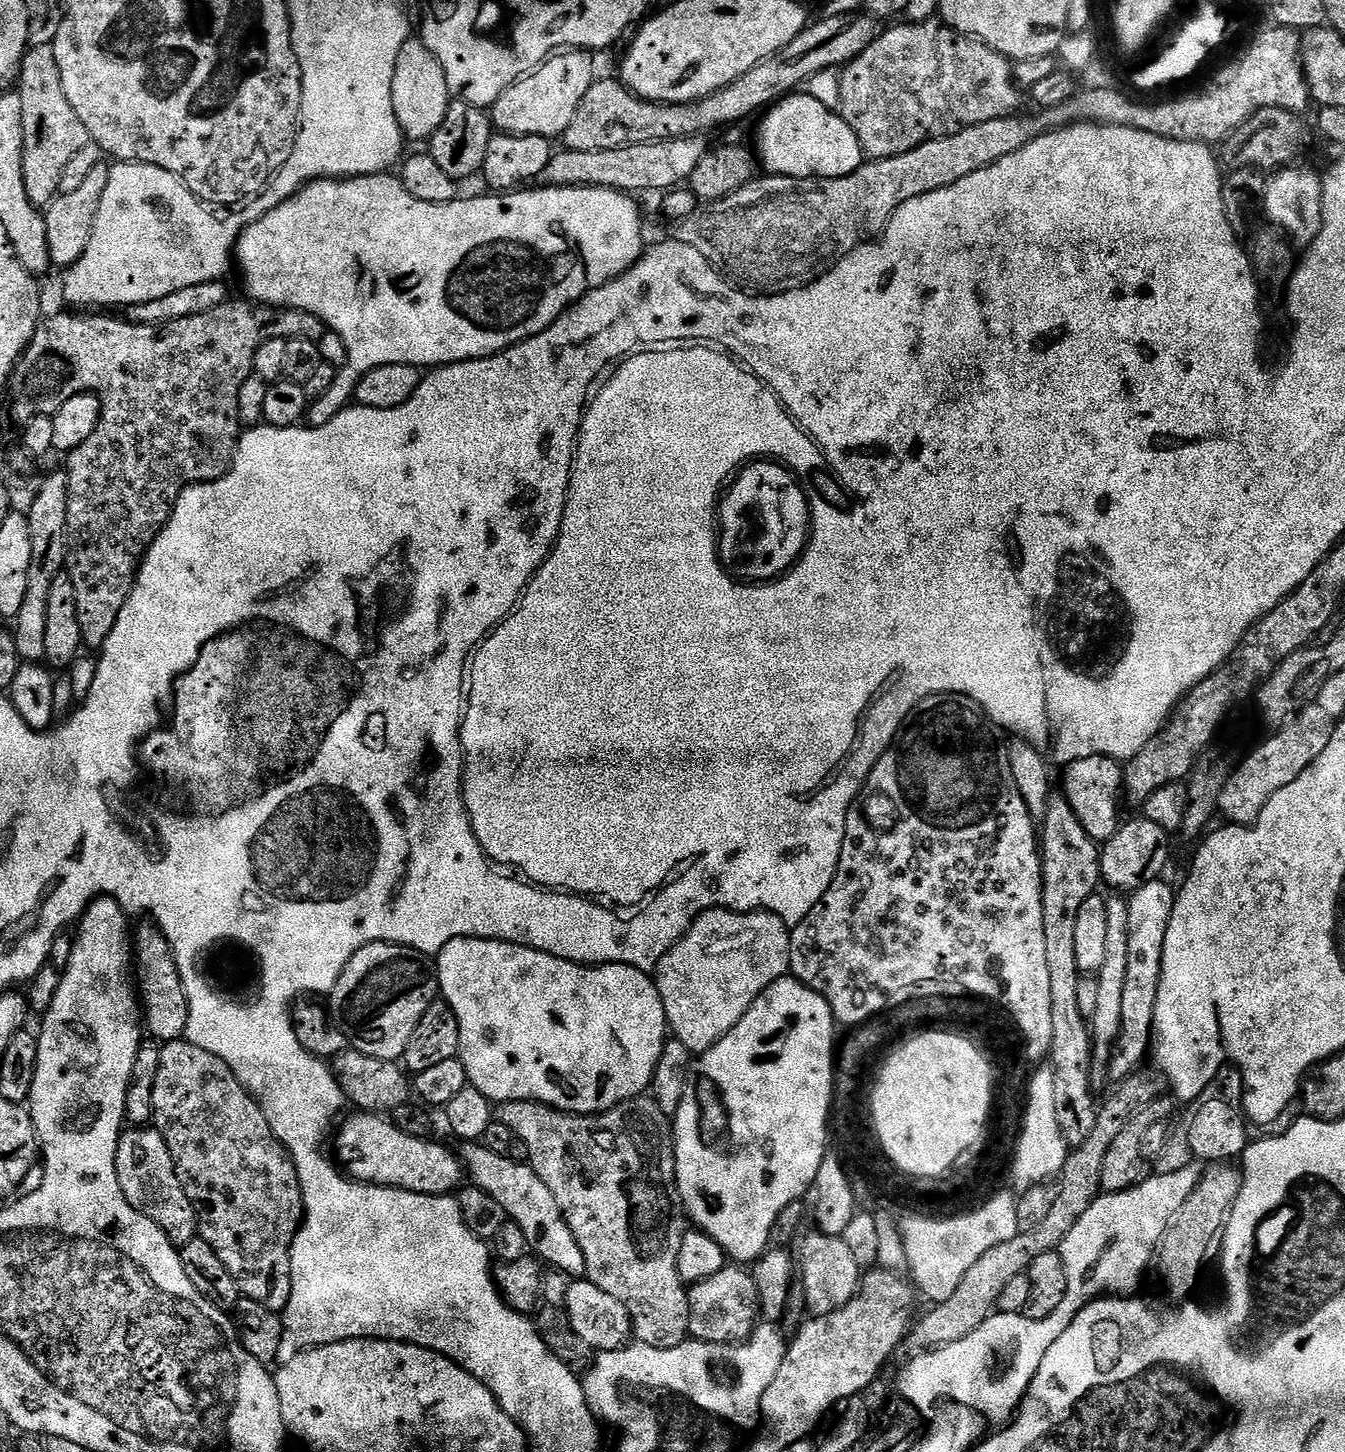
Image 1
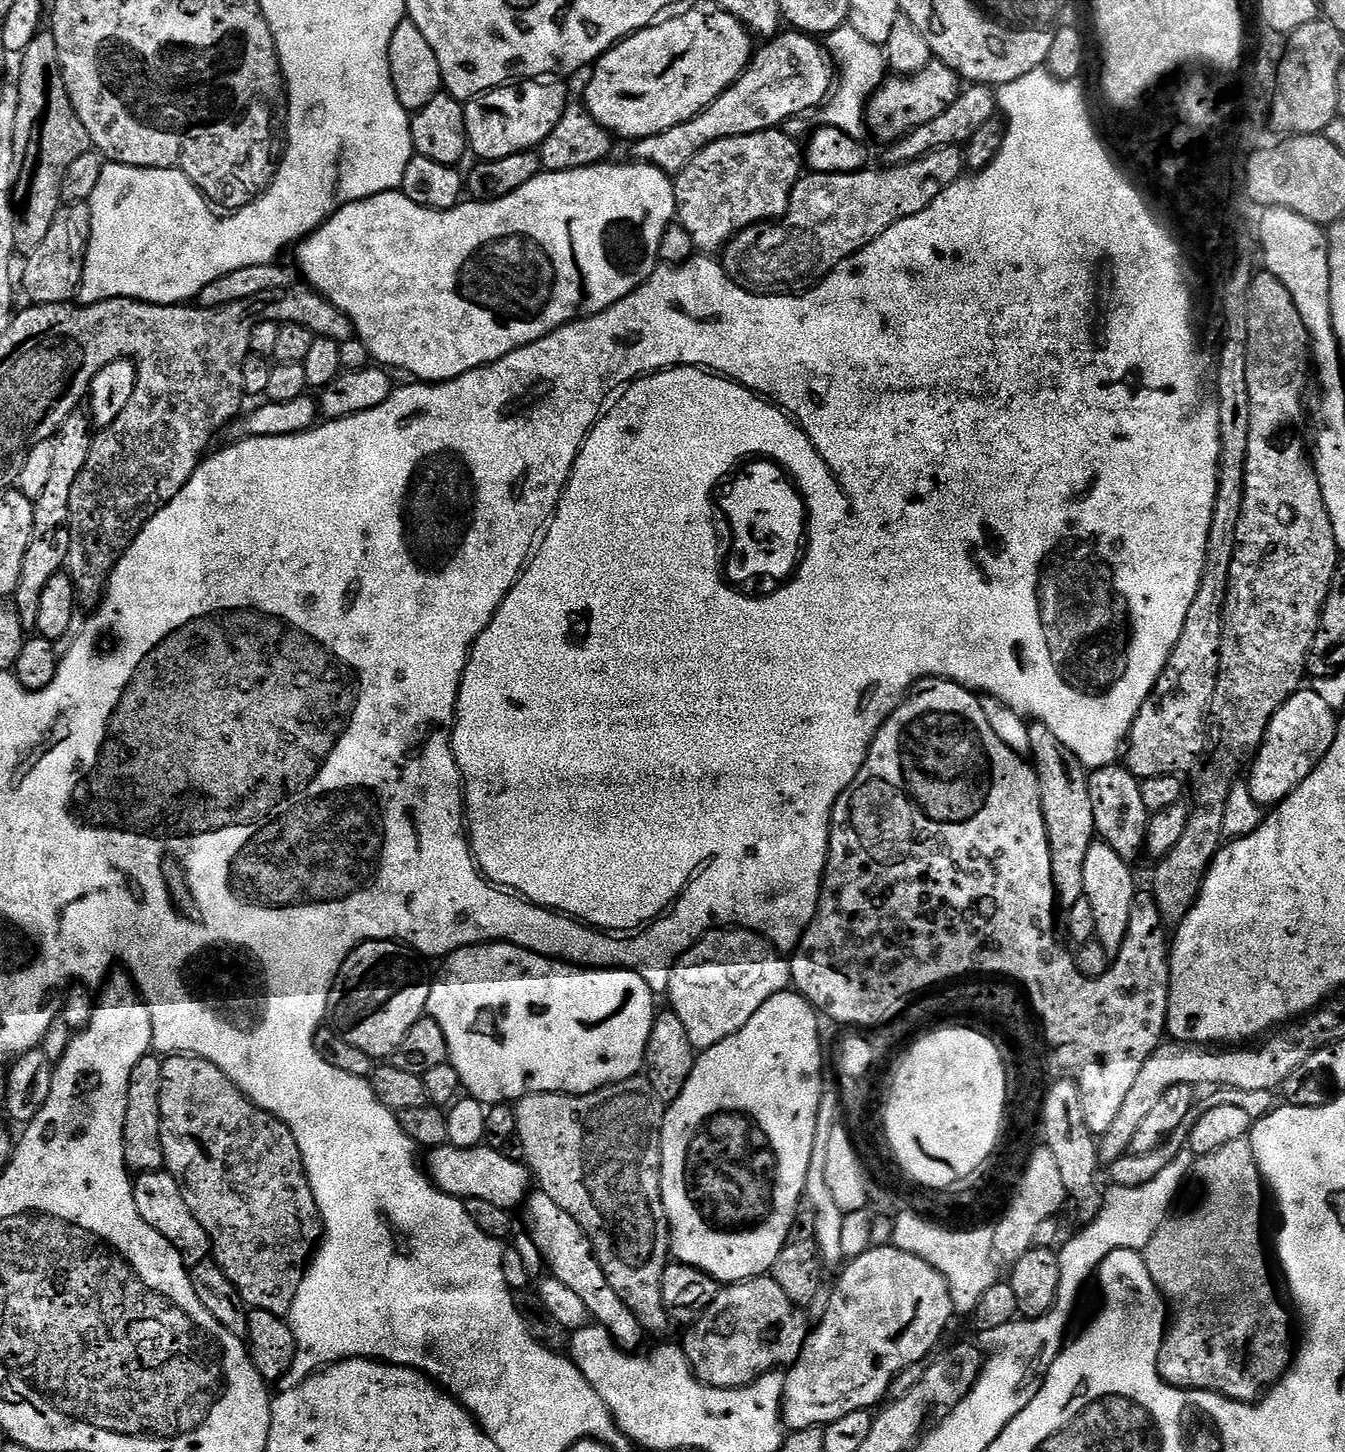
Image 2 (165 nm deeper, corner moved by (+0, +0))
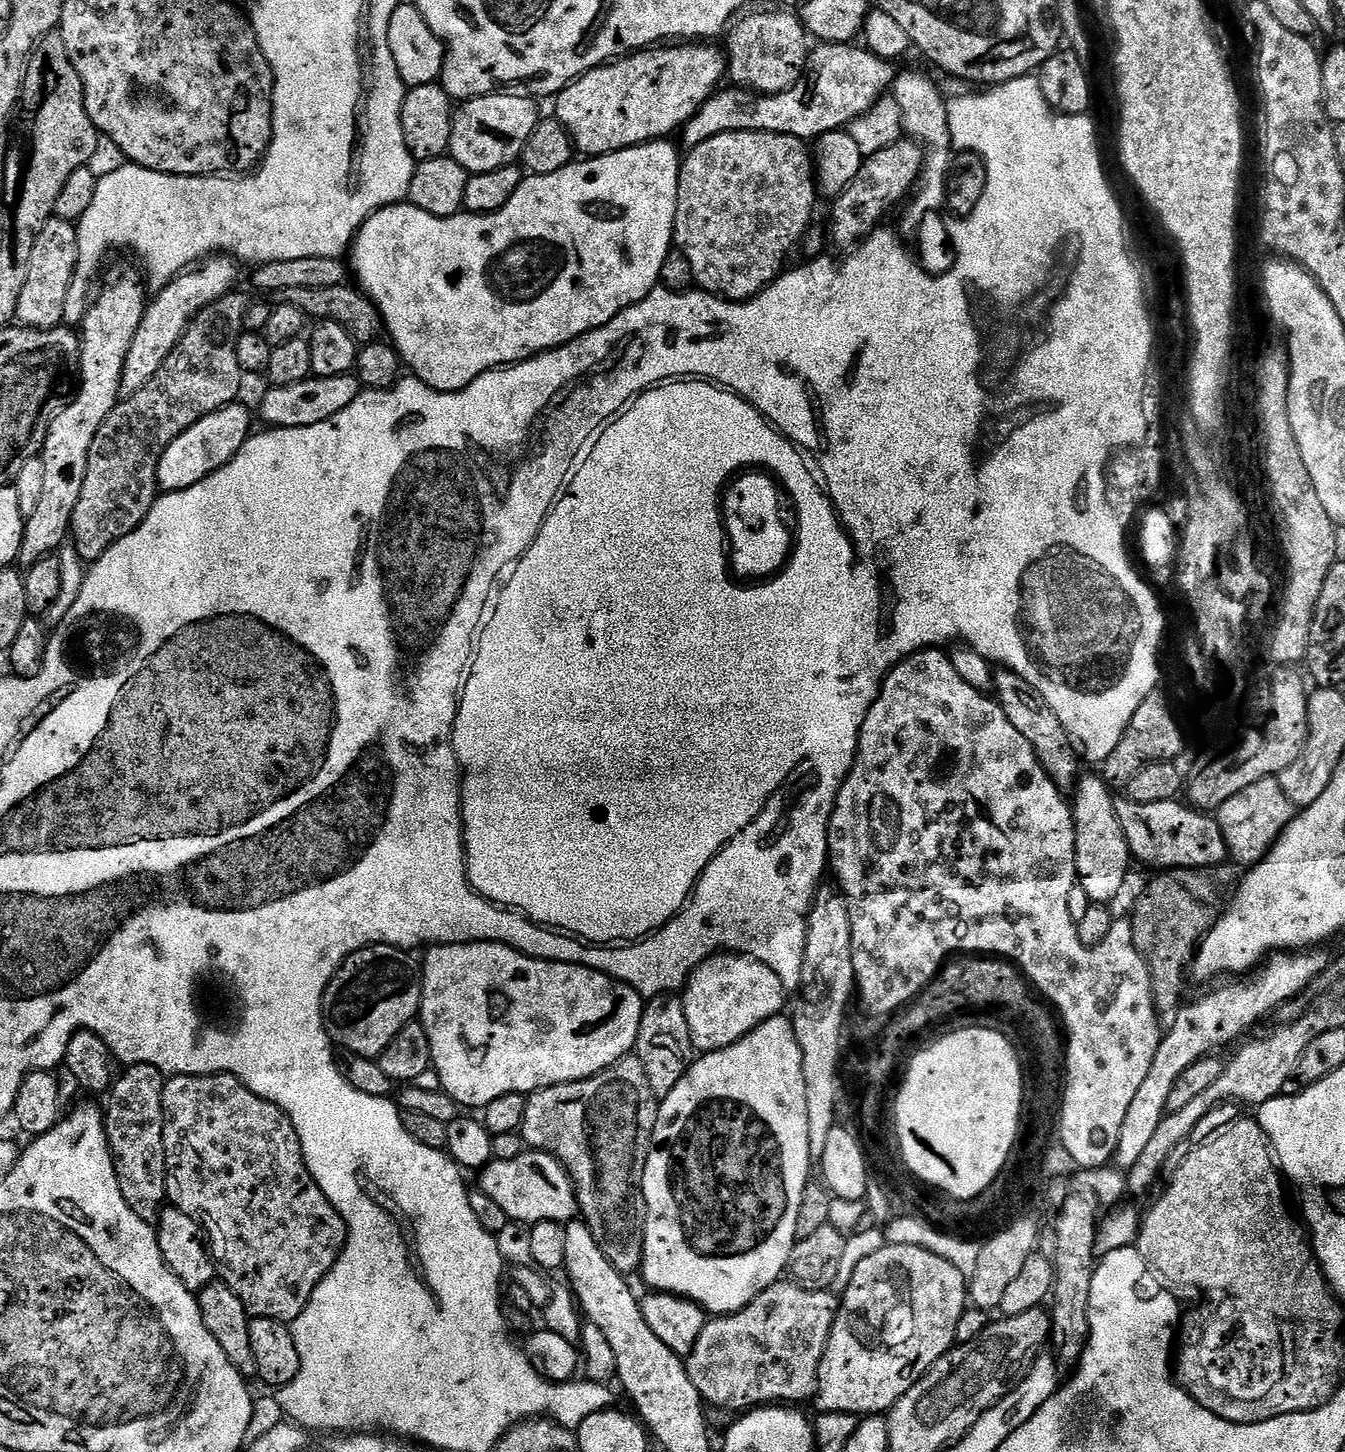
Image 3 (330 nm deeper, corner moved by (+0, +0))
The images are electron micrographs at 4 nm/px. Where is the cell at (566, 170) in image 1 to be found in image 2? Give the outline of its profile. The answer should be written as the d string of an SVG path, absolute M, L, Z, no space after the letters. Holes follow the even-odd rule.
M784 30L771 37L767 42L755 49L754 55L744 73L736 82L728 87L710 106L706 106L697 116L666 130L662 134L654 134L650 138L642 138L631 145L637 161L652 164L663 172L675 174L686 170L690 158L702 150L710 142L718 142L722 138L734 138L742 134L765 132L768 128L780 128L787 120L800 116L803 112L811 113L821 107L829 99L834 88L834 64L819 39L795 30Z

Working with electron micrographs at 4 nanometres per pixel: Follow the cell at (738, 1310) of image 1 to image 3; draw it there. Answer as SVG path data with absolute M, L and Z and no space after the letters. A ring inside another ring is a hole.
M777 1282L762 1290L742 1310L729 1316L712 1316L698 1334L694 1350L687 1356L690 1382L698 1390L705 1405L729 1408L732 1414L761 1406L776 1406L783 1402L788 1406L799 1405L799 1400L811 1401L816 1395L818 1366L830 1338L832 1324L836 1320L838 1296L835 1291L811 1292L794 1282Z

